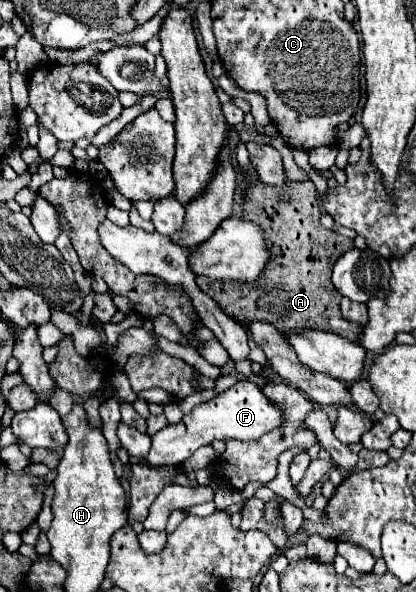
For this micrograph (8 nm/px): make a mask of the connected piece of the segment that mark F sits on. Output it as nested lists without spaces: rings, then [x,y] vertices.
[[[239,381],[231,389],[219,393],[215,399],[197,405],[189,415],[183,417],[179,425],[167,425],[151,437],[151,449],[143,457],[145,463],[151,467],[159,465],[181,465],[189,459],[199,447],[211,445],[215,439],[239,439],[239,441],[253,441],[261,437],[265,431],[279,427],[283,419],[283,411],[273,407],[269,399],[265,399],[261,387],[251,381]]]

